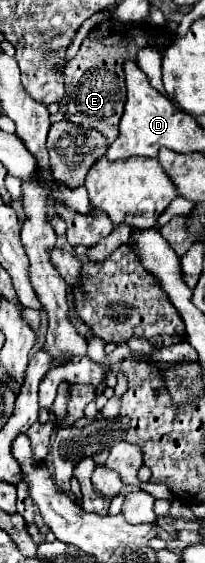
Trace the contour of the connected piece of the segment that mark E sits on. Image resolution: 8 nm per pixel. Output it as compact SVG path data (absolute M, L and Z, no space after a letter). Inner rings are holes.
M106 19L90 29L86 39L80 45L80 51L74 59L68 61L64 69L66 77L66 95L60 101L60 111L64 117L76 125L82 127L94 127L104 133L108 143L116 141L118 137L118 123L124 111L126 101L126 79L124 79L124 63L136 62L136 56L140 49L152 47L164 55L164 47L172 43L172 33L162 25L152 23L120 23ZM152 35L152 39L150 39Z

